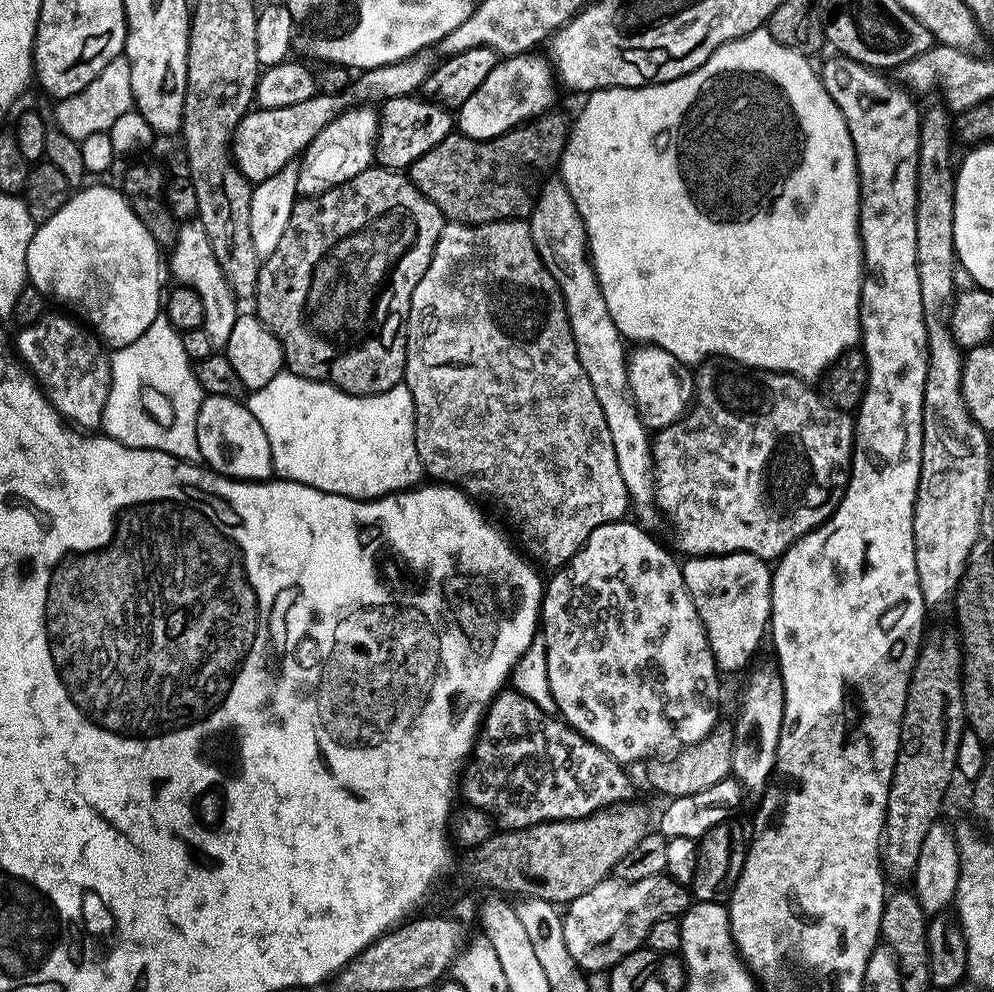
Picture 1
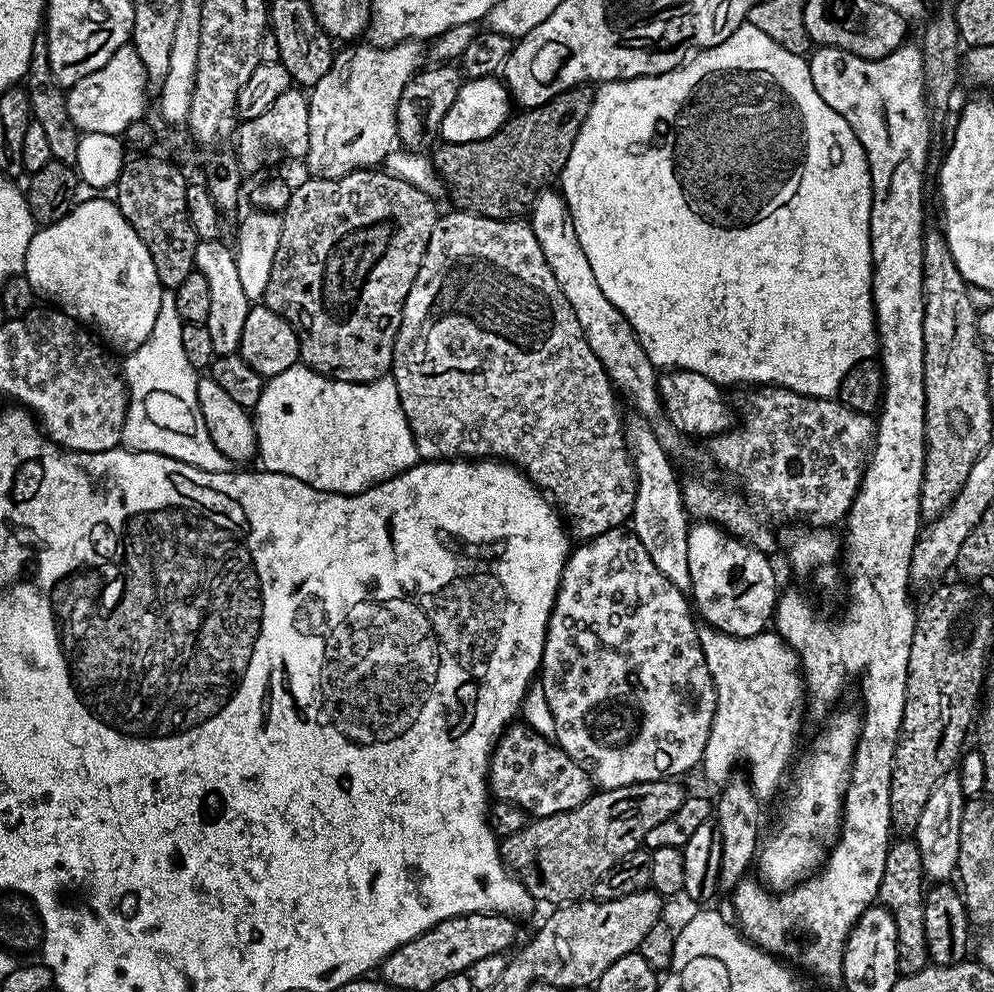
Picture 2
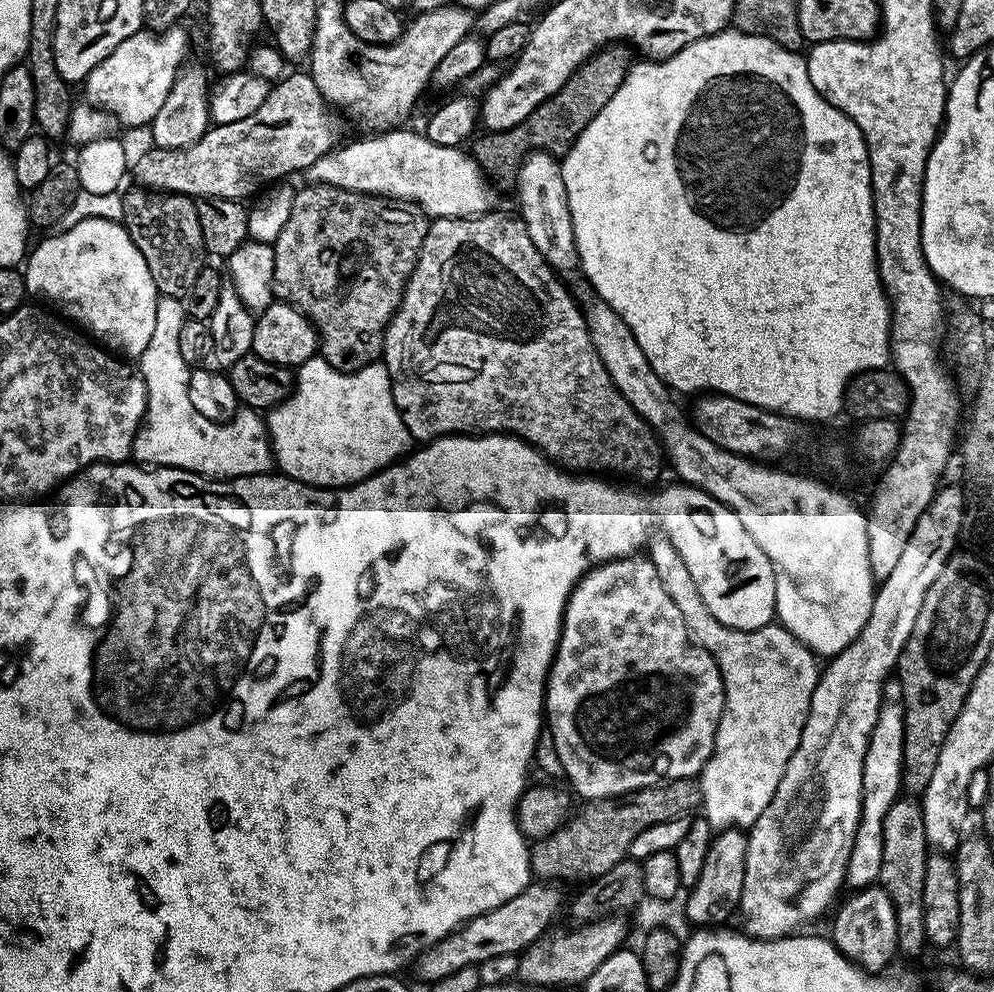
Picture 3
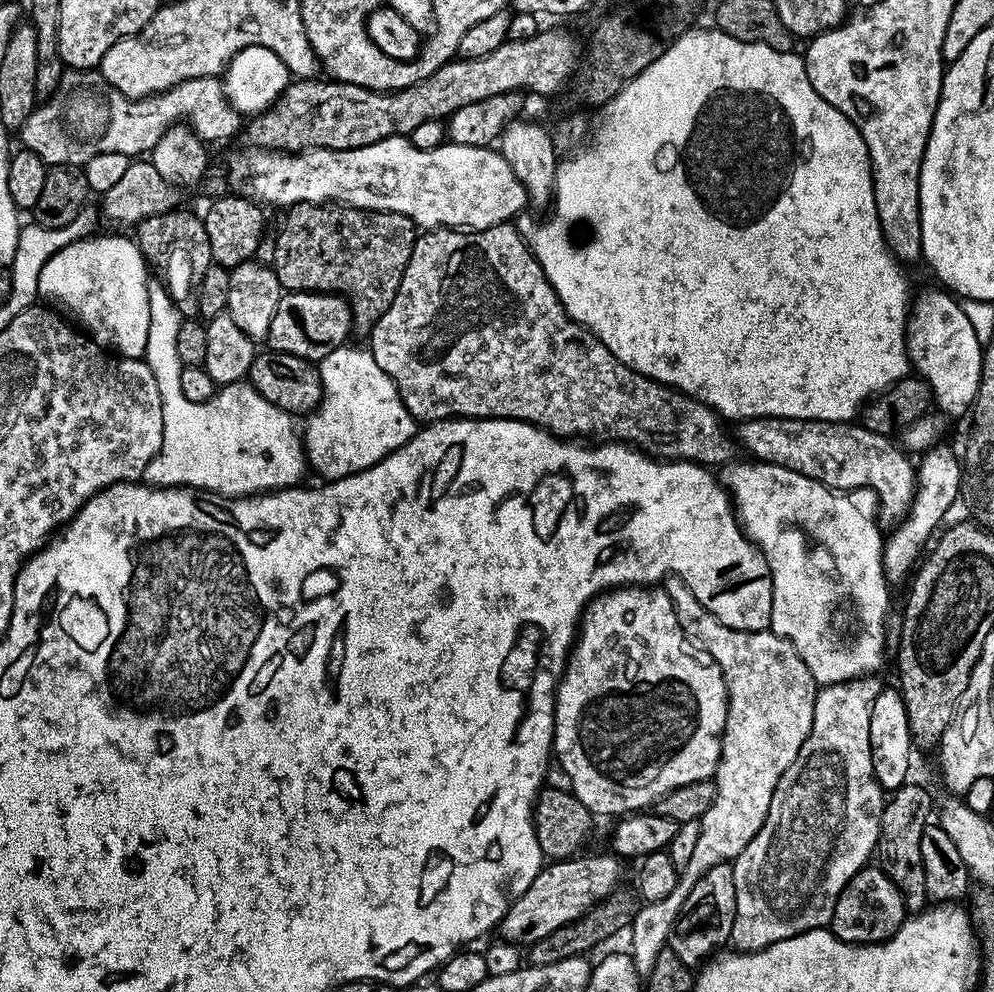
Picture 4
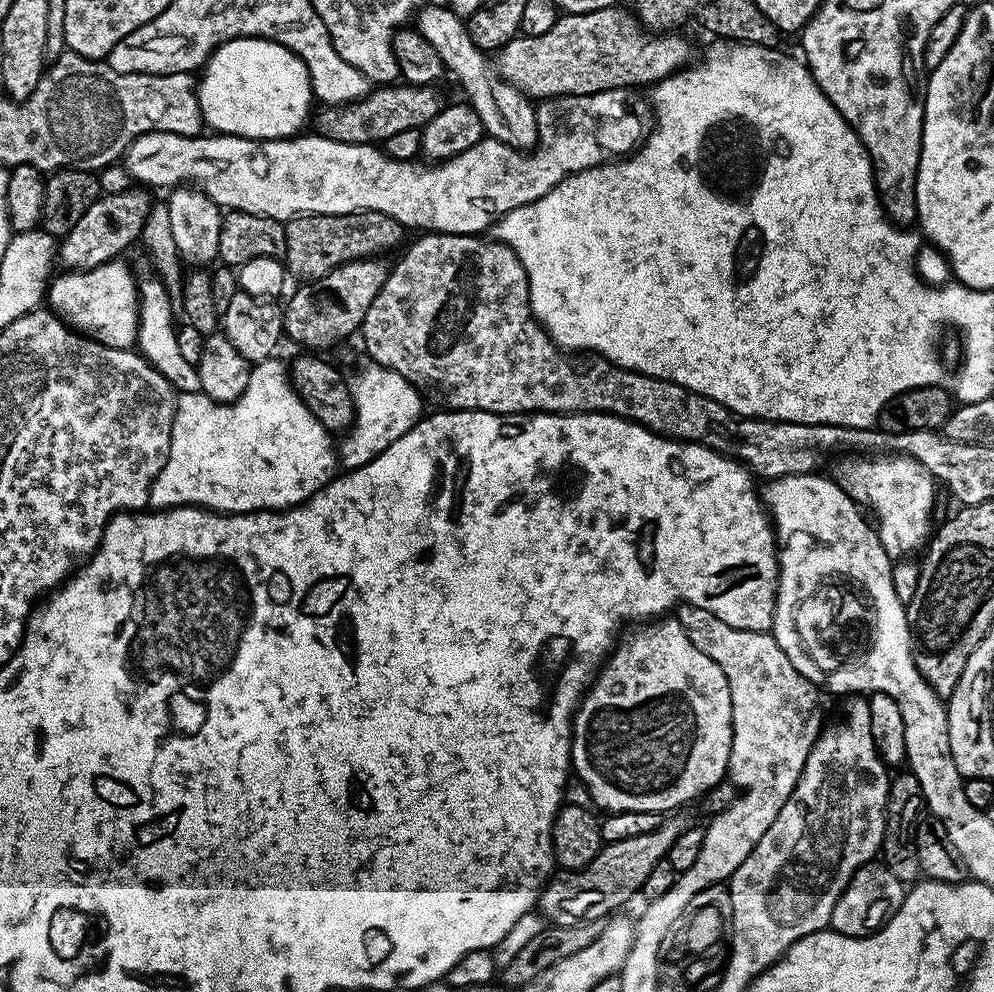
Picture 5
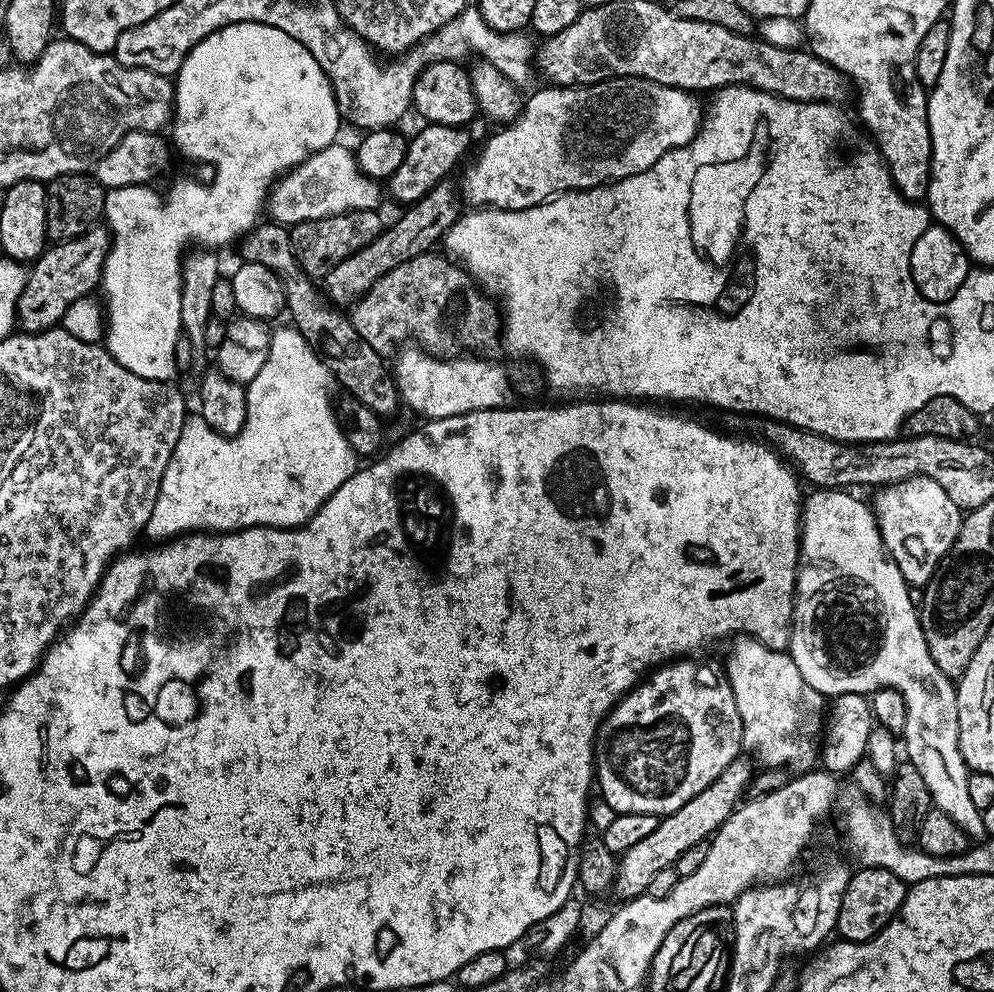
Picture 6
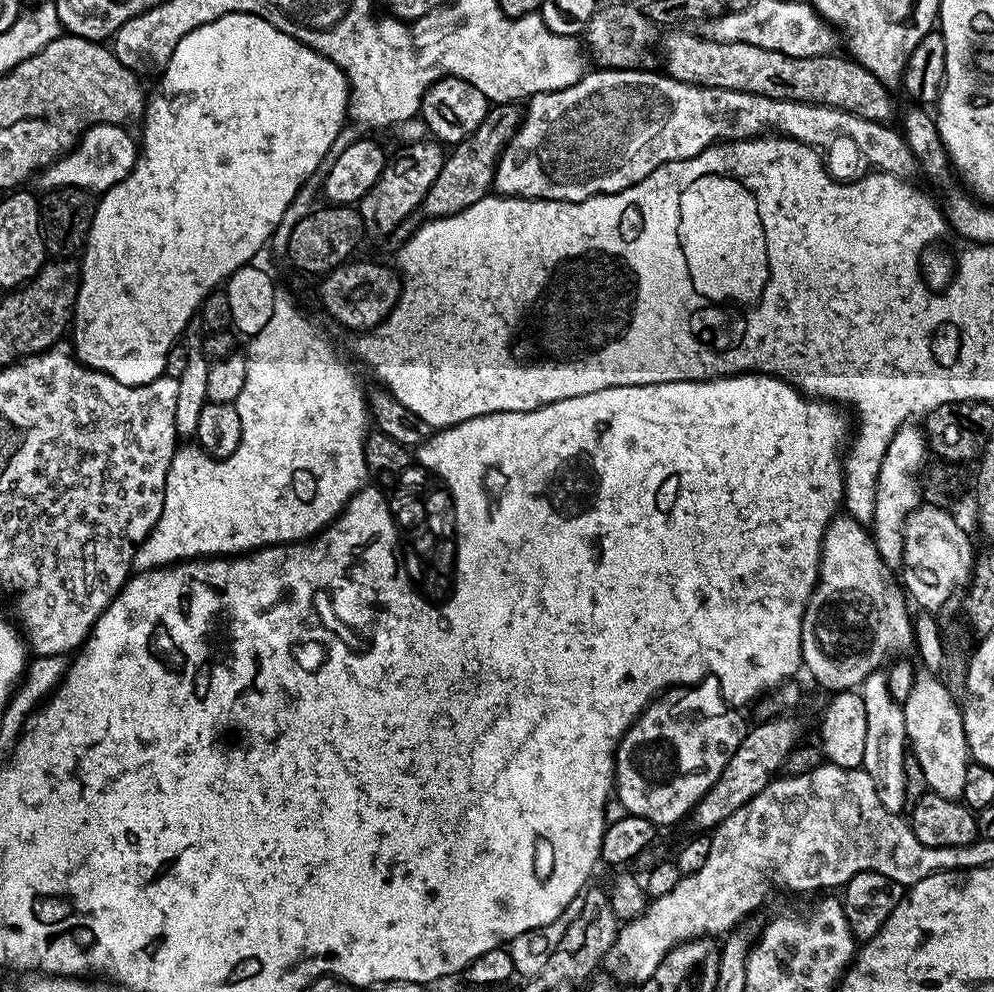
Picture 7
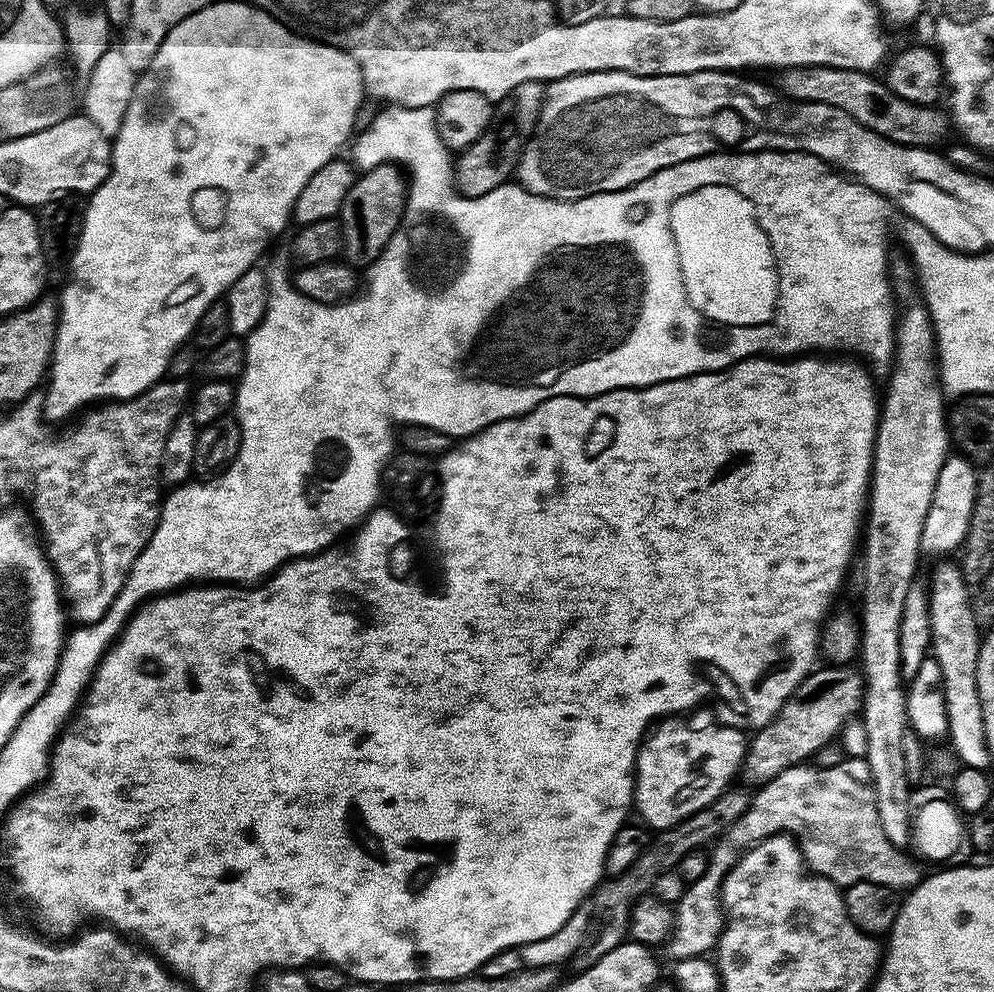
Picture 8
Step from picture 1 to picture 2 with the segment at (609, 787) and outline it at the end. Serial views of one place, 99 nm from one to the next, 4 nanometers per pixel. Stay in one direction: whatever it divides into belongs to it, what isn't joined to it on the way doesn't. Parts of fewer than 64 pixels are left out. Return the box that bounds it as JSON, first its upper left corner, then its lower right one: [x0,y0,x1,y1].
[488,722,594,818]

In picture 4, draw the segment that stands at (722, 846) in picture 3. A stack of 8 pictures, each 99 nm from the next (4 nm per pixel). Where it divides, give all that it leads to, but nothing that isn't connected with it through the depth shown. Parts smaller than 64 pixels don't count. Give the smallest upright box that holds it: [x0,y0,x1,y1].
[667,863,735,969]

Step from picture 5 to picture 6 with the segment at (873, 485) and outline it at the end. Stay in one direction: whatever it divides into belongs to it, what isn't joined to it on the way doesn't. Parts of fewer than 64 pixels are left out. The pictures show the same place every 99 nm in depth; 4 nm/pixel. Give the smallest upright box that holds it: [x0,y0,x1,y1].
[874,476,962,586]

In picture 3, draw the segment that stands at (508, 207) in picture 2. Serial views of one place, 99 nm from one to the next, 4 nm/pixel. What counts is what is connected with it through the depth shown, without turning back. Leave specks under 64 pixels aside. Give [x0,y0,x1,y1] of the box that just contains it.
[470,46,633,185]

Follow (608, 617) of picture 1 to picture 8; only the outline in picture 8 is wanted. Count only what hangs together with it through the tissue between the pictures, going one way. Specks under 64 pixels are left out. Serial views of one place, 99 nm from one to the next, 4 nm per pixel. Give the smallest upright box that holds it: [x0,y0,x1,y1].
[634,710,748,830]

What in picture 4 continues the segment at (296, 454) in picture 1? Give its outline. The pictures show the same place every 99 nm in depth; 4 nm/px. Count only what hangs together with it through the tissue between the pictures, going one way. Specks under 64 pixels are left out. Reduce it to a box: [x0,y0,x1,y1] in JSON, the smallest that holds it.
[302,346,418,481]

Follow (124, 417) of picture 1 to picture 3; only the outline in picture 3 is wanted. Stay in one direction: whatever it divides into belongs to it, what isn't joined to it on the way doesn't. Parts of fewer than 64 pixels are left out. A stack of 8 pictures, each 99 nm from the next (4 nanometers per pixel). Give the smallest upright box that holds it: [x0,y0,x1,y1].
[132,296,274,478]

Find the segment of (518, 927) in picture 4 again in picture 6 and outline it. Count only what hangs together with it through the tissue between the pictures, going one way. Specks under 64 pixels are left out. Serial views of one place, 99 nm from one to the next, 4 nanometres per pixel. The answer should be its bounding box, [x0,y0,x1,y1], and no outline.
[614,758,753,900]

